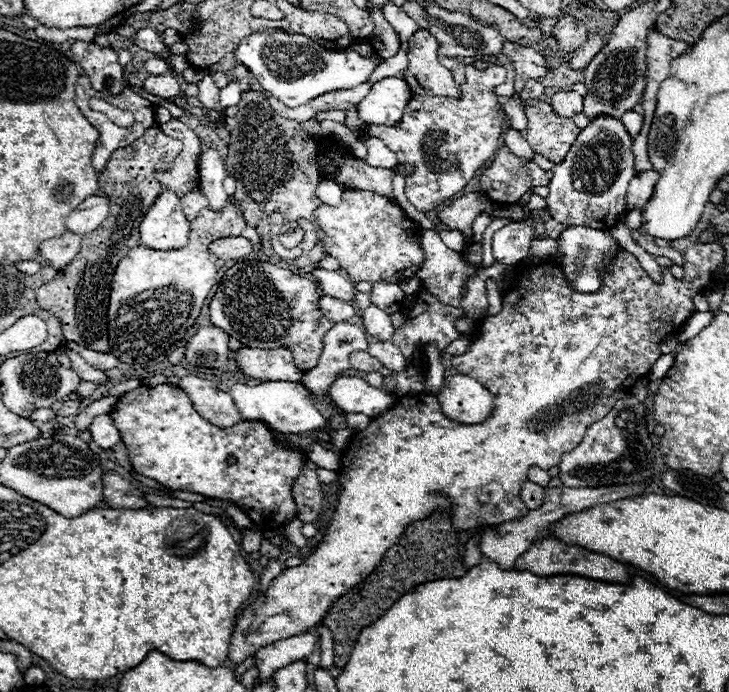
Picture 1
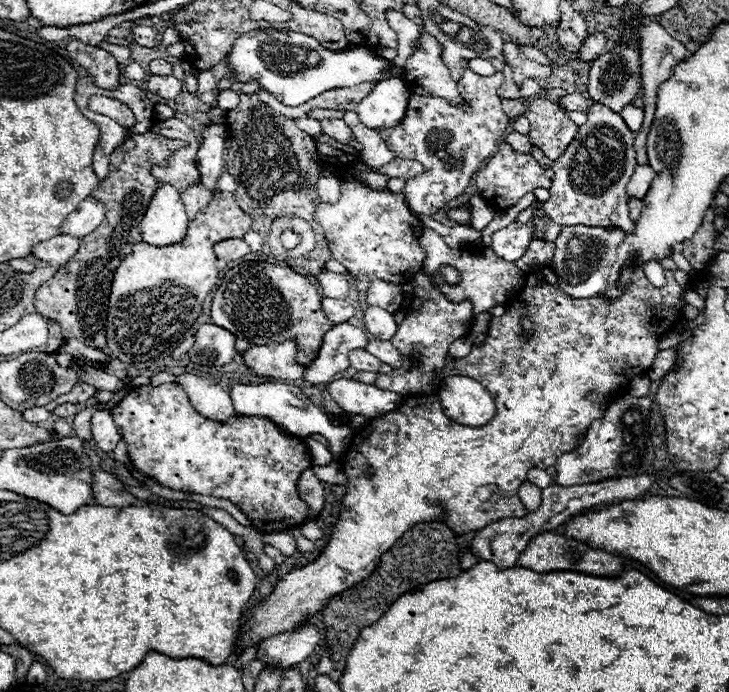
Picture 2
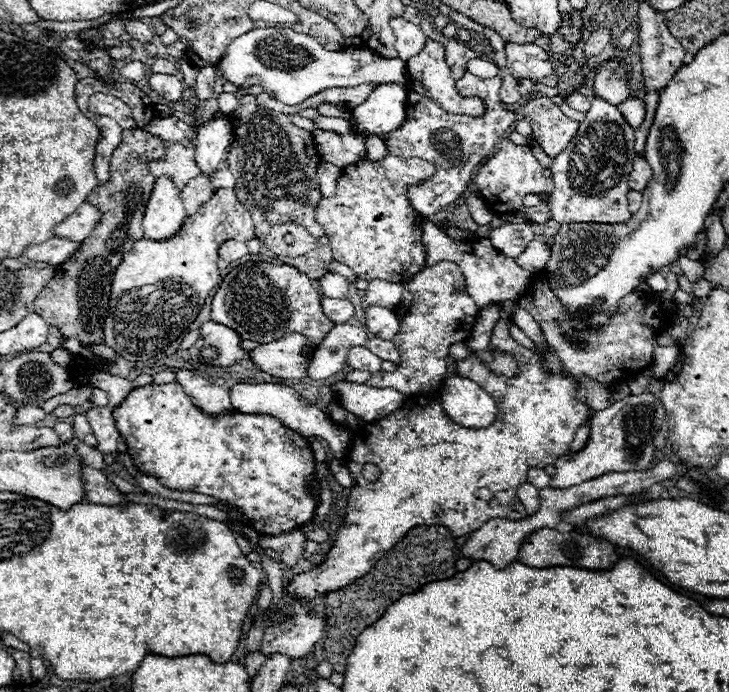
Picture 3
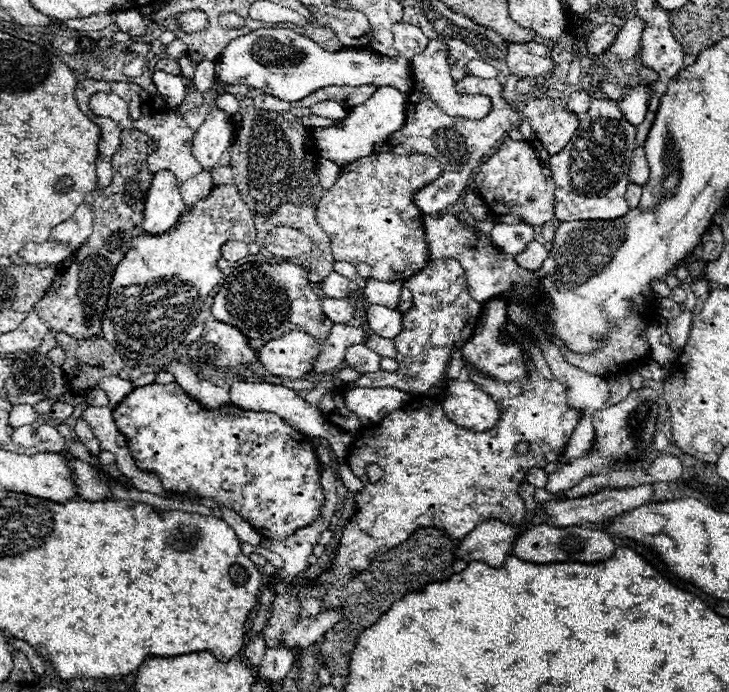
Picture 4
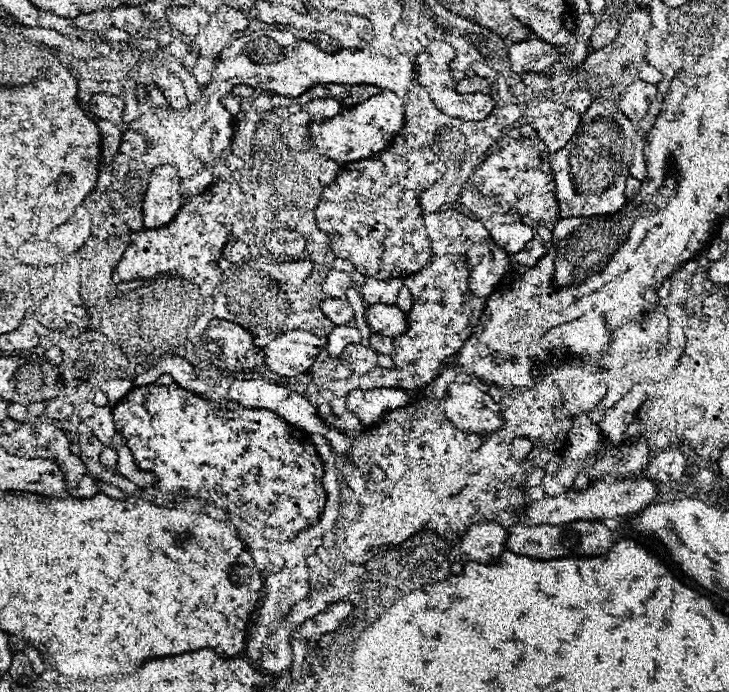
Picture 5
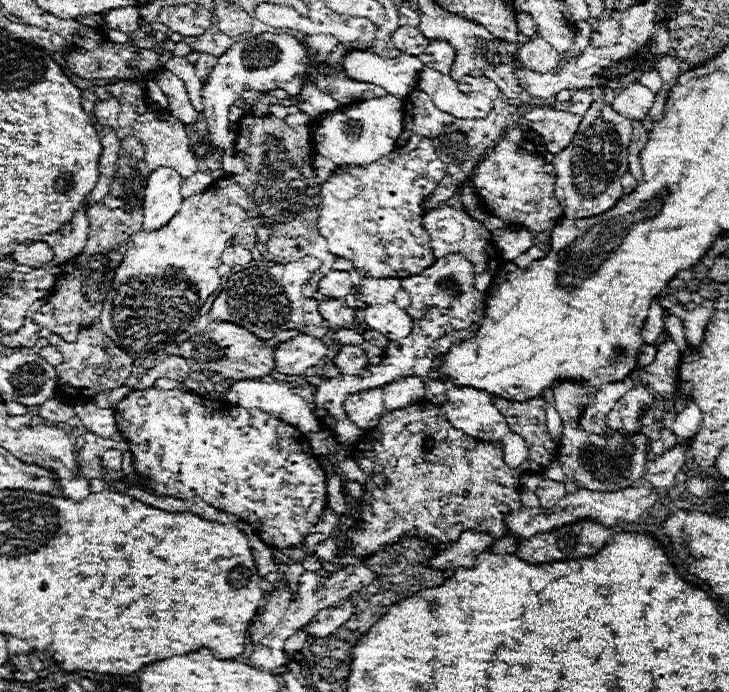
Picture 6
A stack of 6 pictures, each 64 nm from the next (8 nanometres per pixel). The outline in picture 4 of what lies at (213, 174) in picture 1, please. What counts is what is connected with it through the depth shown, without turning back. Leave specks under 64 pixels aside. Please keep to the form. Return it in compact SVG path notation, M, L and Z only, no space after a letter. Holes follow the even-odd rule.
M212 110L212 114L194 134L192 154L202 170L212 172L214 168L229 164L234 128L226 116L228 114L222 110Z

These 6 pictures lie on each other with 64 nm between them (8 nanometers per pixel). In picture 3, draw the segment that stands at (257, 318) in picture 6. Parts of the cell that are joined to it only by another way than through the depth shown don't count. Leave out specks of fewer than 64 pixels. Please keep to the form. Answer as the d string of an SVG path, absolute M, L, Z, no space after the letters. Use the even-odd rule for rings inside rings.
M242 262L224 276L212 302L212 320L232 328L242 340L254 340L258 344L298 332L306 336L308 350L316 348L334 326L324 316L320 292L306 274L288 264L268 262Z

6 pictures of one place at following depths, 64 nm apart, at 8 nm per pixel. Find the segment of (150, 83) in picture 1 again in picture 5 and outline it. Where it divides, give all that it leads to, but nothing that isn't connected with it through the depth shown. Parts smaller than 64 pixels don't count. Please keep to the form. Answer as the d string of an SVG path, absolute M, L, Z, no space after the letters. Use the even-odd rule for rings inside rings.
M156 68L152 80L154 80L156 88L158 88L160 94L166 98L168 106L170 106L174 112L184 112L184 110L188 108L188 98L186 98L184 86L182 86L182 82L180 82L178 76L170 74L170 72L164 70L164 68Z

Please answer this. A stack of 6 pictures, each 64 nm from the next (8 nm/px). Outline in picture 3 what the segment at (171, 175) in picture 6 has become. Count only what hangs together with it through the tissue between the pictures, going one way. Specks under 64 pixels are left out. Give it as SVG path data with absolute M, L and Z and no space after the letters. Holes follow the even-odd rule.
M158 176L142 218L144 238L154 242L168 240L182 230L186 218L188 216L182 206L180 190L170 178Z

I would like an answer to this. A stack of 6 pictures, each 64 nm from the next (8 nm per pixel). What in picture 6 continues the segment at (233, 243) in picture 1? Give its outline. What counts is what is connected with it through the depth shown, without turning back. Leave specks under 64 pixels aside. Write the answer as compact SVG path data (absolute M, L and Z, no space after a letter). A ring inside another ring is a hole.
M232 244L222 254L222 262L228 266L245 266L250 260L252 260L251 251L243 244Z

